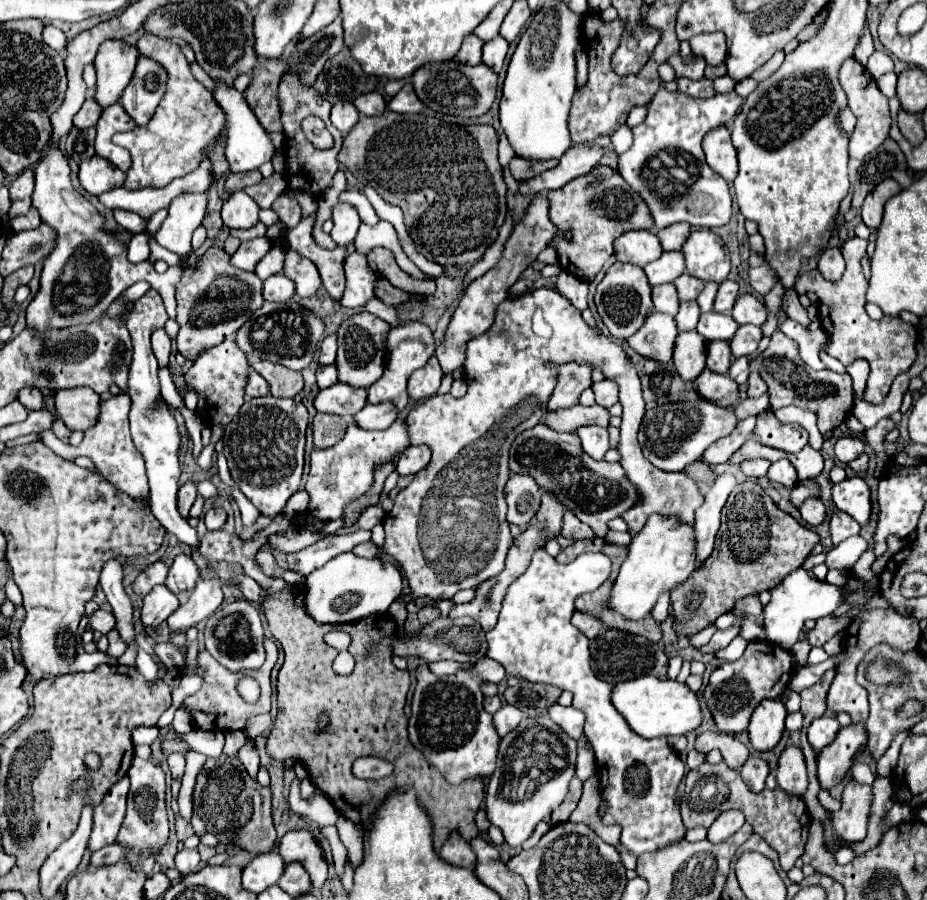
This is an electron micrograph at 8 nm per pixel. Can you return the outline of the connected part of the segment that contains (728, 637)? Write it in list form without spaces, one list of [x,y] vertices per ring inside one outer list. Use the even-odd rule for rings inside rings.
[[[737,618],[737,620],[735,620],[735,624],[733,624],[731,628],[727,628],[727,630],[717,630],[717,632],[713,634],[711,642],[709,642],[707,646],[703,646],[703,648],[701,648],[701,652],[715,654],[715,652],[719,652],[719,650],[727,648],[727,646],[729,646],[729,642],[731,642],[735,636],[739,636],[739,632],[741,632],[741,622],[743,622],[743,618]]]

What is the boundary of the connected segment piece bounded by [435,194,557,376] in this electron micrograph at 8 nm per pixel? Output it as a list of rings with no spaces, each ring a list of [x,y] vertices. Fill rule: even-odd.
[[[537,194],[535,200],[529,204],[525,216],[517,222],[517,226],[509,234],[509,238],[505,242],[505,248],[503,248],[503,256],[499,258],[499,262],[491,270],[487,270],[481,278],[473,280],[471,286],[461,296],[461,302],[455,308],[455,314],[451,318],[449,326],[447,326],[445,340],[439,344],[439,348],[435,352],[435,356],[441,364],[443,376],[449,376],[451,372],[463,368],[465,344],[473,336],[481,336],[485,330],[489,330],[493,326],[495,306],[509,298],[509,288],[519,280],[523,270],[535,262],[539,252],[547,248],[547,244],[553,240],[555,234],[557,234],[557,226],[549,220],[549,200],[547,200],[545,194]]]

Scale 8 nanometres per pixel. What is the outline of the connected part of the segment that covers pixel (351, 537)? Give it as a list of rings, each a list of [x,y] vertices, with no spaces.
[[[355,530],[349,534],[337,534],[331,538],[323,538],[323,540],[315,542],[313,546],[309,546],[307,550],[299,550],[299,552],[289,554],[287,556],[289,570],[295,570],[295,572],[307,576],[313,570],[321,568],[323,564],[327,564],[331,558],[335,558],[343,552],[351,552],[357,544],[369,542],[369,540],[371,540],[369,530]]]

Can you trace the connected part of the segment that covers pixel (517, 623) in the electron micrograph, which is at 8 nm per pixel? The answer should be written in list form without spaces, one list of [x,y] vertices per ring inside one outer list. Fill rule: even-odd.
[[[544,547],[537,549],[527,572],[509,586],[499,622],[487,632],[485,656],[497,660],[507,674],[573,692],[573,706],[587,716],[585,736],[593,744],[595,762],[601,770],[601,790],[609,804],[603,824],[621,824],[621,844],[639,856],[681,840],[685,834],[675,798],[685,762],[667,746],[667,738],[645,740],[629,730],[611,704],[611,686],[597,680],[589,666],[589,640],[571,624],[575,598],[597,590],[609,578],[609,572],[611,560],[605,554],[585,552],[575,562],[559,564]]]

